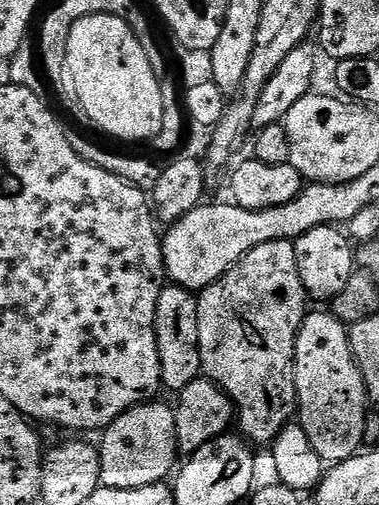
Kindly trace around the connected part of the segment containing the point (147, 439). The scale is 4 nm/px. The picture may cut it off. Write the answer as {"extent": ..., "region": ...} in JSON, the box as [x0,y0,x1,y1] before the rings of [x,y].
{"extent":[99,402,179,488],"region":[[[146,402],[124,412],[104,429],[99,440],[101,482],[106,488],[146,488],[160,484],[178,463],[179,449],[175,434],[175,414],[170,405]]]}

